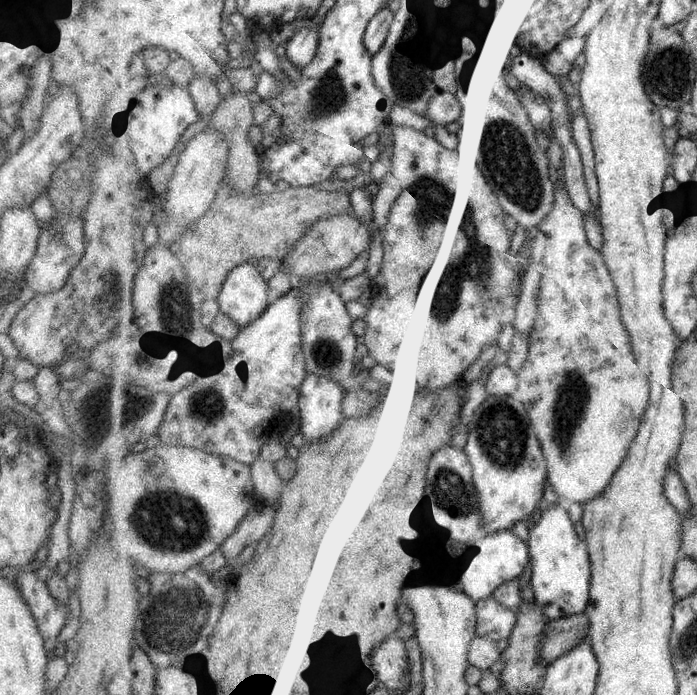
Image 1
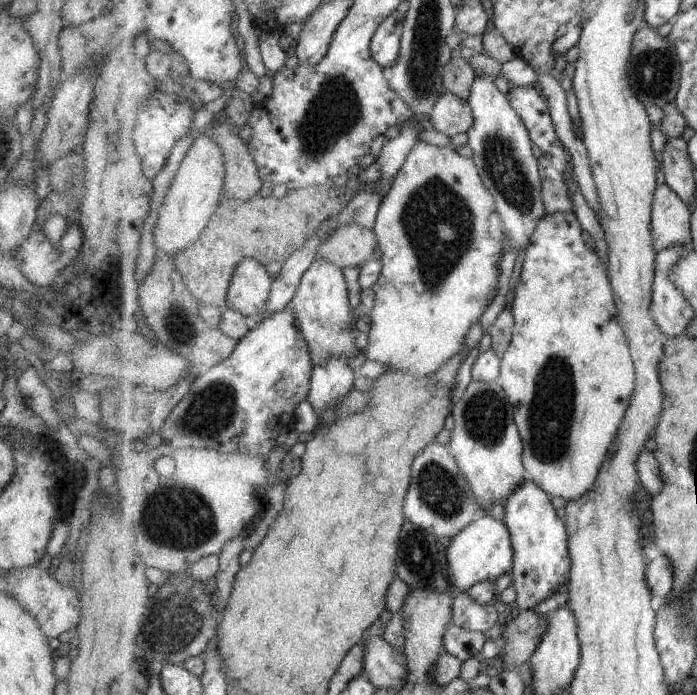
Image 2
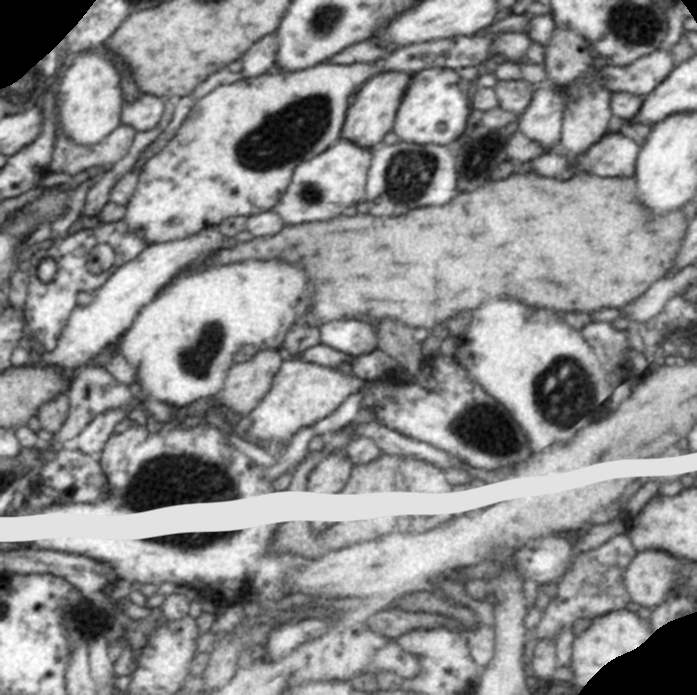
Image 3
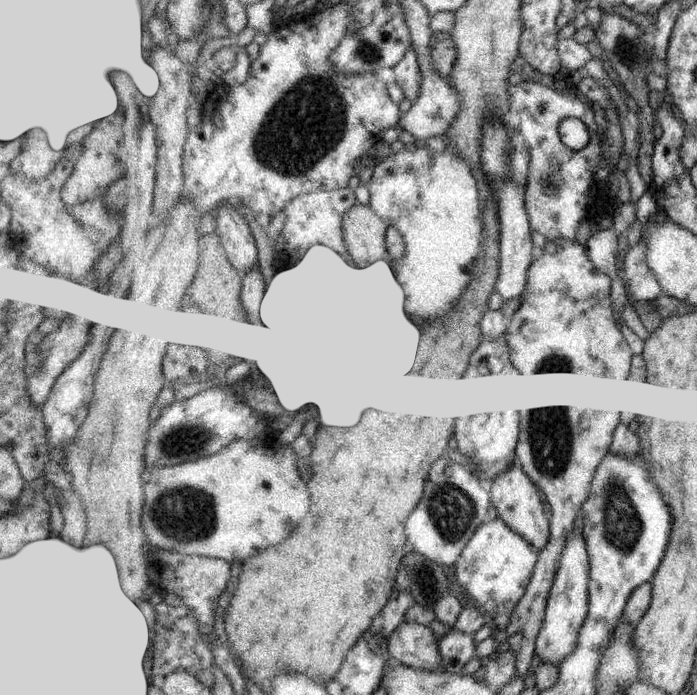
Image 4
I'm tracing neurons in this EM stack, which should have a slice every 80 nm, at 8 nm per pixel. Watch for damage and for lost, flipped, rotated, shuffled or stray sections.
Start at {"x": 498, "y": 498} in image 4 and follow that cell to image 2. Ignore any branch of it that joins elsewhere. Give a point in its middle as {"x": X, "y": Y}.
{"x": 542, "y": 562}

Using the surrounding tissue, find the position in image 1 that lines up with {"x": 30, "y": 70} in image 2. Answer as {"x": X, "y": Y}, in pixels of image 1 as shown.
{"x": 19, "y": 69}

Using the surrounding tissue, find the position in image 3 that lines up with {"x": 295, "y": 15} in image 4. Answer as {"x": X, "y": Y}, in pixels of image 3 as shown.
{"x": 105, "y": 583}

